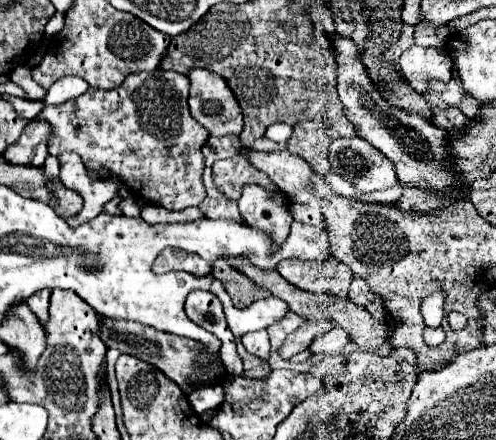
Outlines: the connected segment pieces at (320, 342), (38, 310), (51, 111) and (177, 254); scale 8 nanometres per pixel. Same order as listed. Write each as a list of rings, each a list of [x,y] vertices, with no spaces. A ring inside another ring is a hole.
[[[333,328],[325,334],[321,334],[313,344],[315,354],[339,354],[347,344],[351,342],[351,334],[345,332],[343,328]]]
[[[43,288],[43,290],[39,290],[39,292],[35,292],[33,296],[29,296],[29,298],[27,298],[29,308],[37,314],[37,318],[41,320],[41,324],[45,324],[45,316],[49,314],[49,312],[47,312],[47,310],[49,310],[49,300],[47,300],[49,292],[51,292],[49,288],[47,288],[47,290]],[[35,296],[37,296],[37,298],[35,298]]]
[[[165,70],[137,72],[129,74],[123,84],[113,90],[89,88],[77,100],[69,100],[63,106],[43,108],[33,120],[43,120],[53,126],[49,136],[49,154],[57,156],[61,152],[77,152],[93,180],[119,176],[133,196],[141,198],[145,204],[173,212],[197,206],[207,196],[203,184],[205,156],[201,154],[201,148],[207,142],[209,132],[205,132],[205,128],[189,114],[187,96],[189,78],[183,74]]]
[[[165,248],[161,256],[153,262],[153,272],[155,274],[165,274],[171,270],[183,270],[191,272],[195,276],[207,276],[211,272],[211,266],[197,254],[189,254],[185,250],[175,250],[175,248]]]

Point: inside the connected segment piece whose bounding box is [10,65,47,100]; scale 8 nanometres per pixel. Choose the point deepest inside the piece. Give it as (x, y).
(21, 76)

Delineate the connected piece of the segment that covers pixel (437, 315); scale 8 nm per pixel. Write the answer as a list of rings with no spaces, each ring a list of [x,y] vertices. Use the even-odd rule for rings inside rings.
[[[433,292],[431,296],[427,296],[423,302],[421,302],[421,314],[423,314],[423,320],[425,320],[425,326],[431,326],[431,328],[437,328],[441,324],[441,292]]]

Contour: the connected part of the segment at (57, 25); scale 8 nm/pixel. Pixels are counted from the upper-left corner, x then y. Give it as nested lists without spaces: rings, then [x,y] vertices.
[[[55,12],[53,18],[49,20],[49,24],[45,26],[45,36],[51,38],[51,36],[55,36],[57,32],[61,32],[61,28],[63,28],[63,16],[61,16],[59,12]]]

